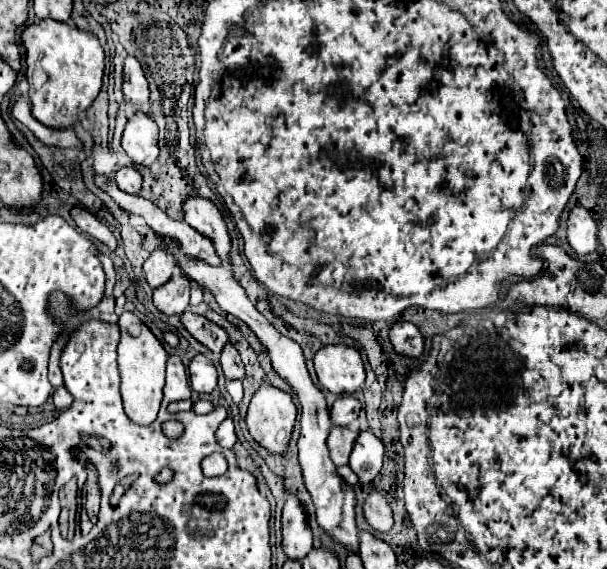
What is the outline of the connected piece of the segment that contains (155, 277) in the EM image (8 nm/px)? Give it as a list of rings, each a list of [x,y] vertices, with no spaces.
[[[165,250],[151,252],[151,256],[143,264],[143,272],[145,272],[145,278],[151,288],[165,284],[171,278],[173,270],[175,270],[175,262],[171,260],[171,256]]]

